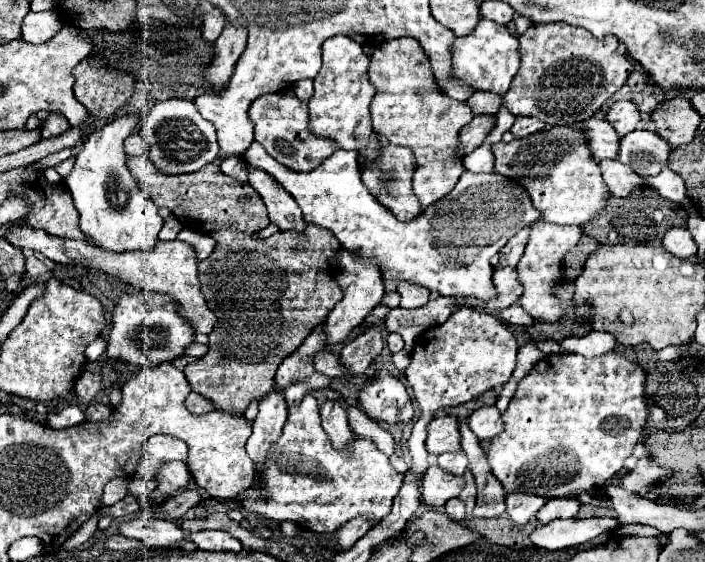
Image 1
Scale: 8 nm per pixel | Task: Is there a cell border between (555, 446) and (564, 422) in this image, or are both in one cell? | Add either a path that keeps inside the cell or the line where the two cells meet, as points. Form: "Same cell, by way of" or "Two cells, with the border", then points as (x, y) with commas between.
Same cell, by way of (569, 437)

